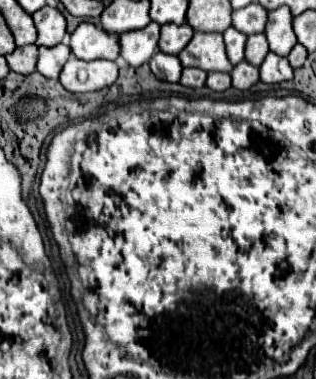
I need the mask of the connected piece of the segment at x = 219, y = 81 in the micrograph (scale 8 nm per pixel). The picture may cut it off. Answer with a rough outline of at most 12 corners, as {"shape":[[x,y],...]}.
{"shape":[[221,73],[209,75],[205,83],[211,91],[231,87],[231,77]]}

